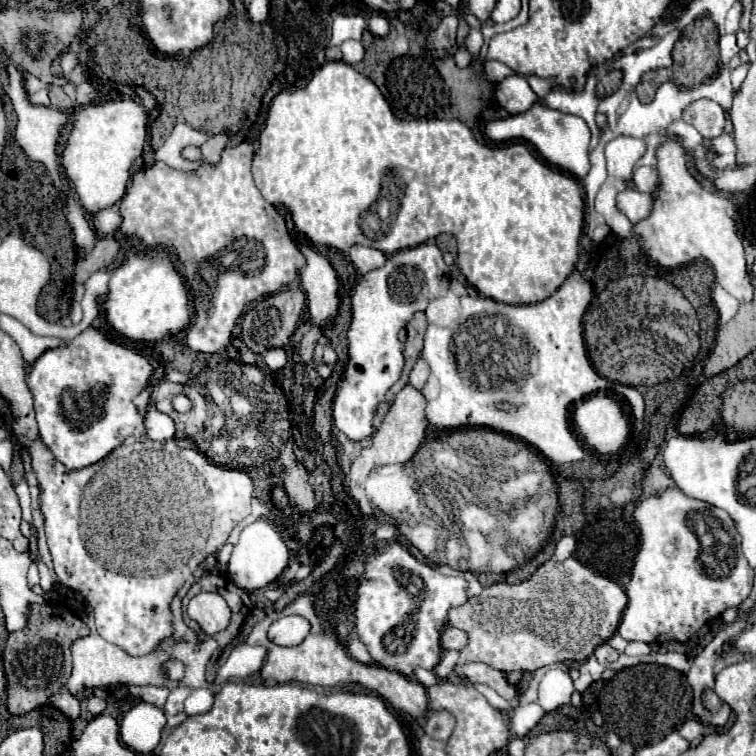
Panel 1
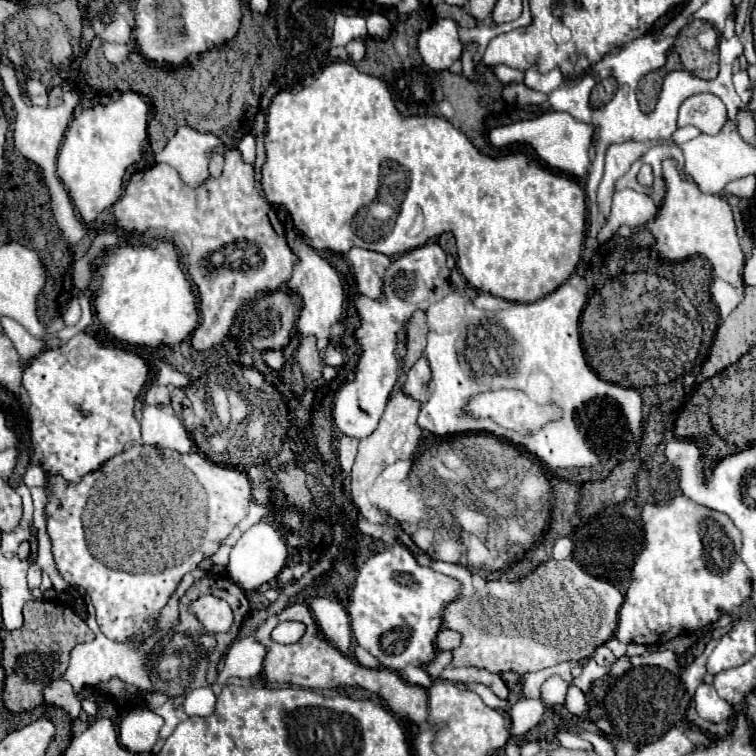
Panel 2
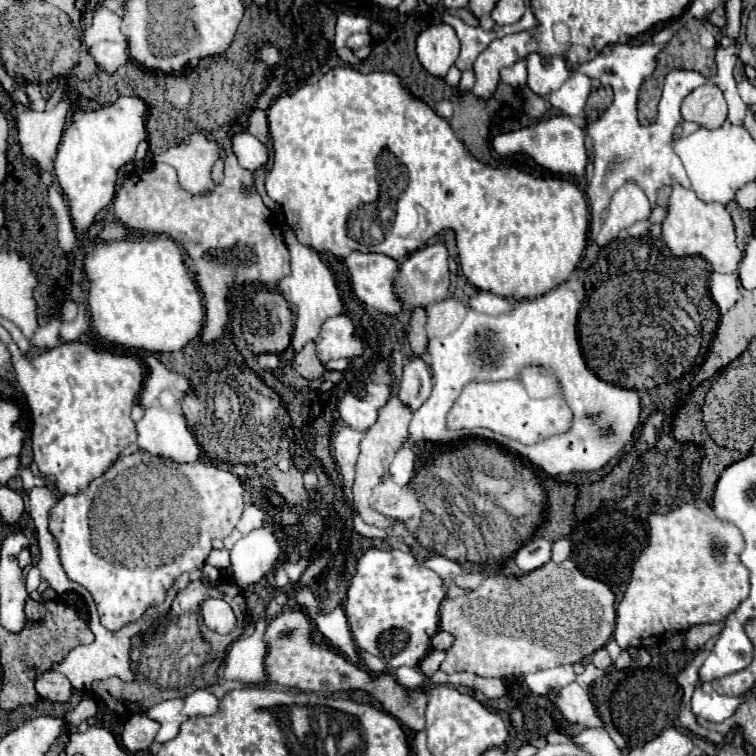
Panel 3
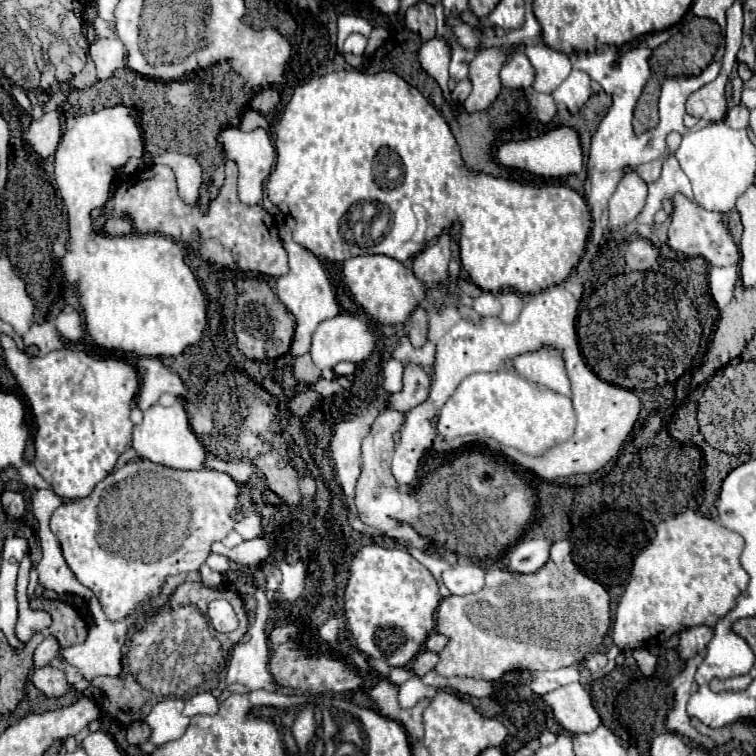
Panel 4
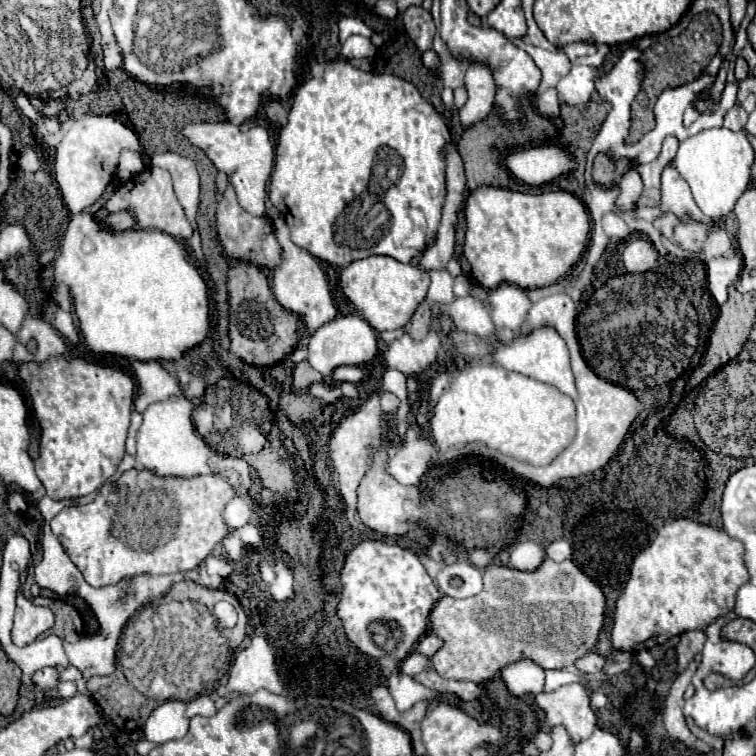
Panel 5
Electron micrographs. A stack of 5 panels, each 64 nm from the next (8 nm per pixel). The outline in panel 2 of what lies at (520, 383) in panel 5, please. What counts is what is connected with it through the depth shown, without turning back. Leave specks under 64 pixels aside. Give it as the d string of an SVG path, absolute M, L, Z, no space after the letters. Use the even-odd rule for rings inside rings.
M502 388L502 390L488 390L488 392L480 392L474 398L470 398L464 406L464 414L472 416L472 418L492 418L498 426L520 432L520 434L532 434L534 430L538 430L540 426L558 420L562 416L562 410L554 404L536 404L532 402L522 390L516 388Z

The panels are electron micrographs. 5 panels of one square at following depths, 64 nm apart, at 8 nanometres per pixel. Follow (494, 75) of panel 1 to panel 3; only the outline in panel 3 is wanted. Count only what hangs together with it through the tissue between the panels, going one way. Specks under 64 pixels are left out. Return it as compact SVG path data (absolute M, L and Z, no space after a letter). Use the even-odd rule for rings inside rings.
M518 60L514 66L510 68L504 68L500 72L500 80L510 84L512 88L522 88L526 86L526 80L528 80L528 74L526 74L526 60Z

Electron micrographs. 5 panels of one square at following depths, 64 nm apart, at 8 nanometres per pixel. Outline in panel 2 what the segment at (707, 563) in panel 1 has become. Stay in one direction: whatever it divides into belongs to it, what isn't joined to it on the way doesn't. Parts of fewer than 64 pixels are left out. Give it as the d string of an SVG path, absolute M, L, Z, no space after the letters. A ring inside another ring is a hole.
M676 496L664 506L646 504L642 510L642 522L646 544L632 568L630 586L626 590L624 604L620 606L618 628L614 634L622 644L634 642L652 646L668 642L678 634L688 634L716 622L722 614L734 614L744 600L748 600L752 582L746 564L740 560L742 538L740 530L728 516L712 512L702 504L688 500L686 496Z

